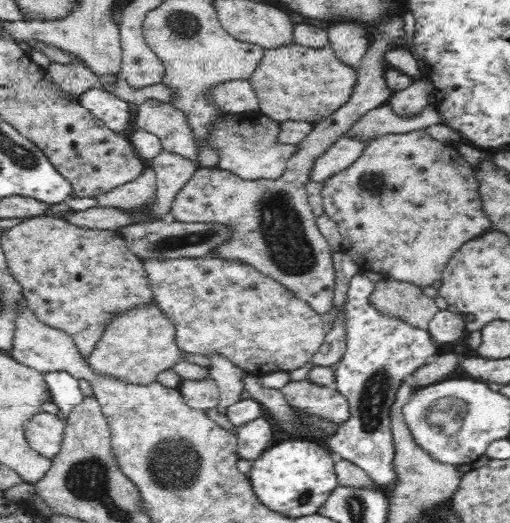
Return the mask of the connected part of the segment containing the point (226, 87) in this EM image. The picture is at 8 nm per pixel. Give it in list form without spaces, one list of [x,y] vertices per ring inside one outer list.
[[[227,81],[223,85],[217,85],[213,87],[209,99],[213,99],[219,109],[231,115],[259,109],[259,97],[249,81]]]

